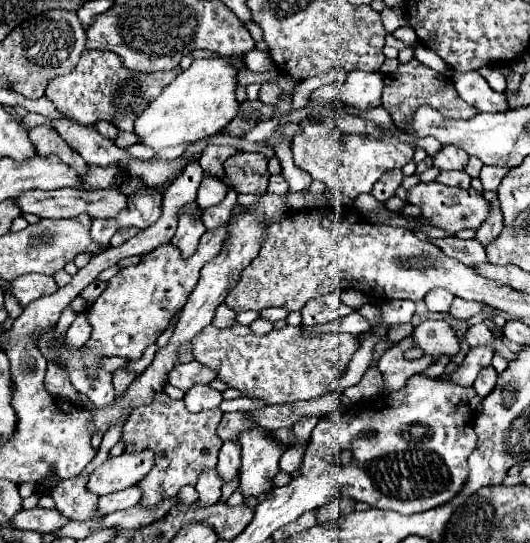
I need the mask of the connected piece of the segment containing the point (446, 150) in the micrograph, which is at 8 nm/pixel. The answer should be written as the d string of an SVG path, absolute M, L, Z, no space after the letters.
M444 145L438 155L434 155L434 167L438 169L456 169L462 171L468 165L468 153L456 149L454 145Z

